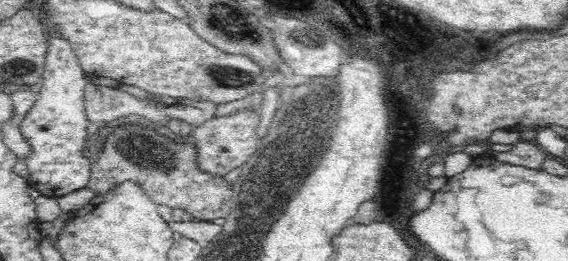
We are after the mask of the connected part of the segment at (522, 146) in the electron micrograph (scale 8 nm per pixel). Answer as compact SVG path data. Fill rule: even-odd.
M530 140L518 141L510 147L509 151L490 153L492 157L504 163L521 165L528 169L543 169L543 163L548 155Z

